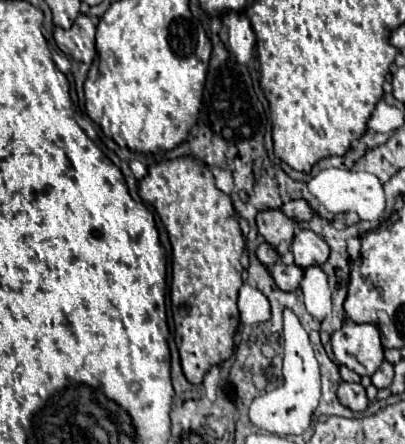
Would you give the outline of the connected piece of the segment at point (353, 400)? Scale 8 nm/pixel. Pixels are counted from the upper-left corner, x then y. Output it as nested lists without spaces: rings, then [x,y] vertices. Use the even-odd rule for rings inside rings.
[[[342,382],[338,386],[338,400],[342,406],[354,410],[354,412],[364,412],[368,408],[368,398],[366,398],[366,390],[362,384],[354,384],[354,382]]]

